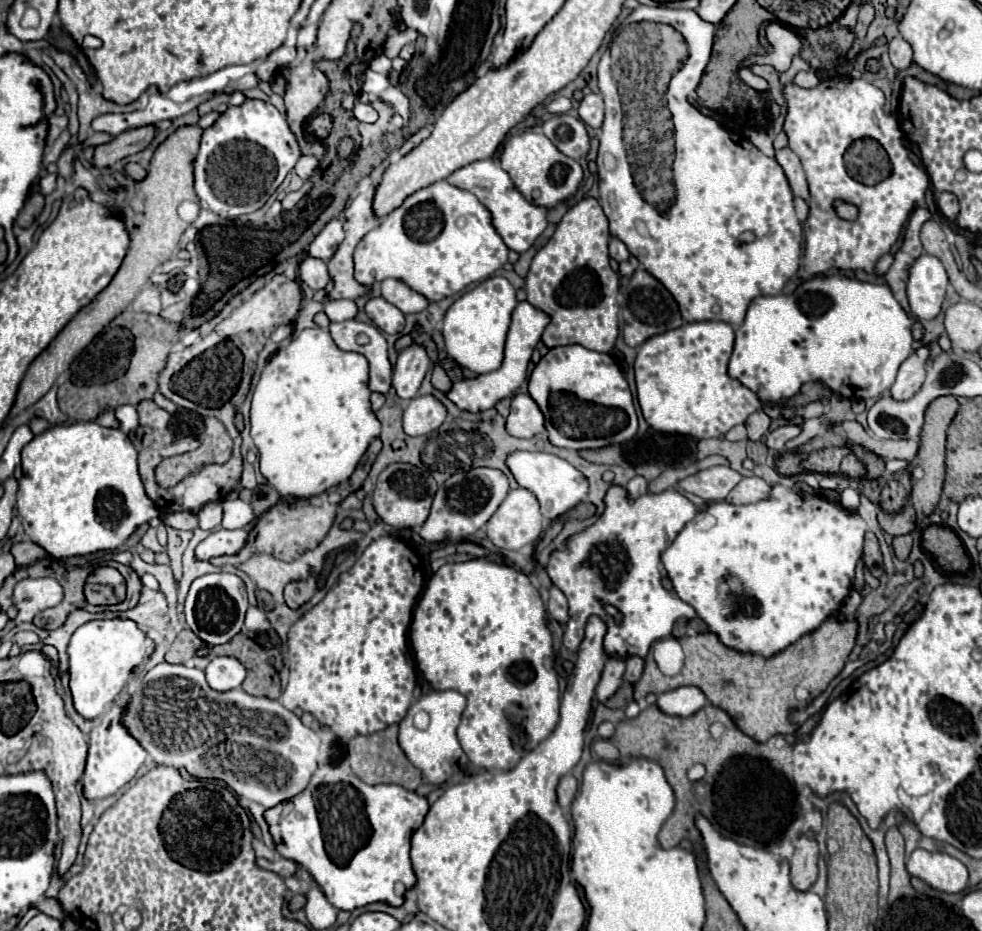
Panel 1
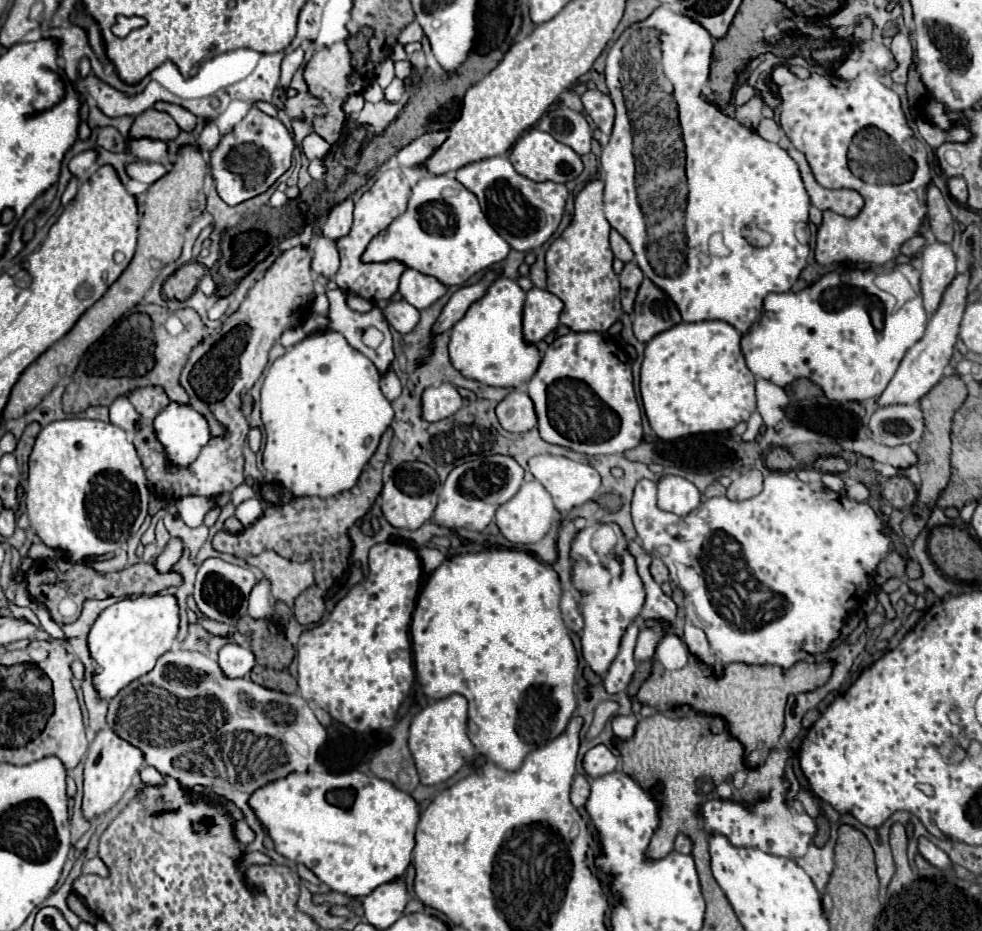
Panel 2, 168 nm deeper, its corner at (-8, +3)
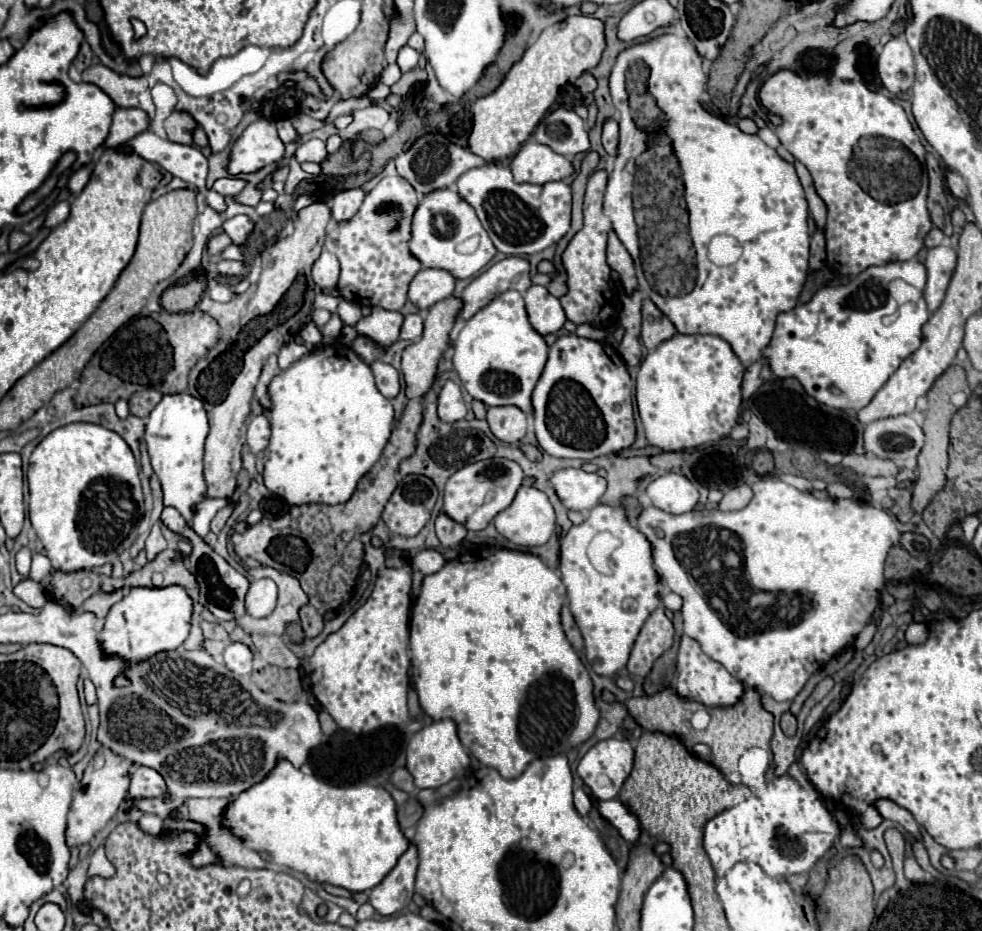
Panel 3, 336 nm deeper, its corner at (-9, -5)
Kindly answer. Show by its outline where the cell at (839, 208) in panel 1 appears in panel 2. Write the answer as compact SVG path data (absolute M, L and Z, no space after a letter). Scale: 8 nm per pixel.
M788 148L788 154L790 154L790 158L796 160L800 174L802 174L802 180L804 180L804 186L806 186L806 192L808 192L808 196L816 208L832 210L832 212L848 216L848 218L854 218L860 214L860 210L864 208L864 198L856 190L846 190L846 188L828 190L828 188L820 186L814 180L814 174L812 174L804 154L798 152L796 148Z

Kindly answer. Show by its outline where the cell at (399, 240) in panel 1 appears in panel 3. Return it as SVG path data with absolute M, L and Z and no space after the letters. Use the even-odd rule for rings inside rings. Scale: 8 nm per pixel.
M447 188L439 190L439 192L431 192L423 198L423 202L419 204L419 208L413 216L411 234L413 234L411 244L409 244L411 254L425 268L443 268L443 270L449 270L455 278L469 278L469 276L477 274L497 252L489 234L481 226L475 210L457 192L447 190ZM435 214L441 214L441 216L435 216ZM473 236L481 238L481 246L477 246L469 254L459 252L459 244L467 242Z

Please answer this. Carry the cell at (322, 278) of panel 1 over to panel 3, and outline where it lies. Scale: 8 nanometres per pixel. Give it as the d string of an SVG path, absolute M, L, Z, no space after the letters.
M323 250L321 256L313 264L311 276L313 276L313 282L319 288L333 290L337 286L337 280L339 280L339 260L337 260L337 256Z

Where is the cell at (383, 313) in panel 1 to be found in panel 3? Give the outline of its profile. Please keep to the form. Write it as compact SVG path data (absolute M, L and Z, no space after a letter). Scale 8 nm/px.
M419 314L405 316L405 322L401 326L401 340L419 340L423 334L423 318Z

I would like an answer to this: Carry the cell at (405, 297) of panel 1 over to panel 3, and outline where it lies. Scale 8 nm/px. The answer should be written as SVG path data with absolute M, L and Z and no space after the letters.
M423 268L417 272L409 286L409 300L425 310L431 308L435 302L445 300L455 290L455 278L451 272L441 268Z

